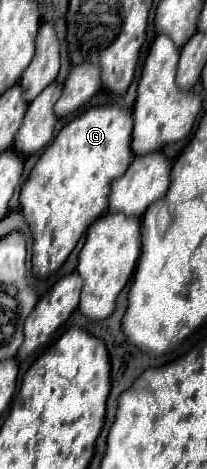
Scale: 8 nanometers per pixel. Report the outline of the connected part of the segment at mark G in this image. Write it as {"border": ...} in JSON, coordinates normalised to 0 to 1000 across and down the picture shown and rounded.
{"border":[[[483,224],[406,237],[367,254],[348,254],[329,267],[300,271],[300,279],[271,288],[251,309],[203,326],[164,360],[145,365],[135,382],[106,394],[97,407],[97,450],[155,493],[155,582],[164,591],[213,591],[300,569],[319,548],[367,527],[377,510],[406,501],[406,493],[512,454],[522,446],[522,403],[531,390],[570,377],[589,377],[618,360],[618,352],[647,339],[647,326],[628,318],[638,301],[638,237],[551,228],[551,224]]]}

